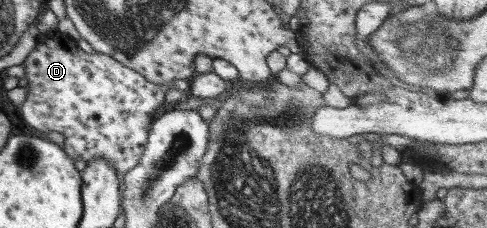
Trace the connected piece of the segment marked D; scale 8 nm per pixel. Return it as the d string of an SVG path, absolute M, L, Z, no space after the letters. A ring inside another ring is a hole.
M62 34L58 38L47 38L37 46L24 60L25 79L28 80L27 100L20 105L21 116L25 122L42 133L60 132L65 136L63 150L73 159L81 157L87 163L95 159L107 159L116 166L120 182L124 174L131 170L142 157L147 144L147 133L155 120L157 110L165 101L165 95L171 88L191 95L191 80L173 81L167 85L148 82L141 74L123 66L108 54L87 53L77 42Z

